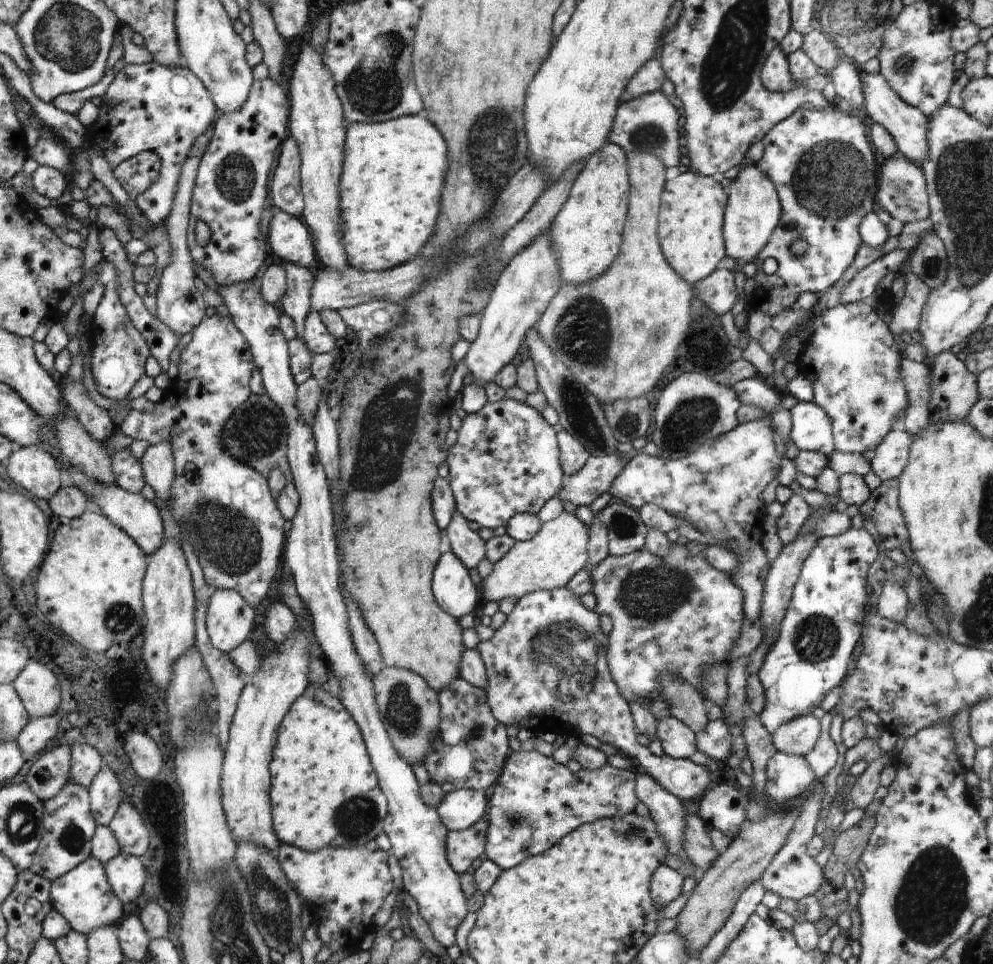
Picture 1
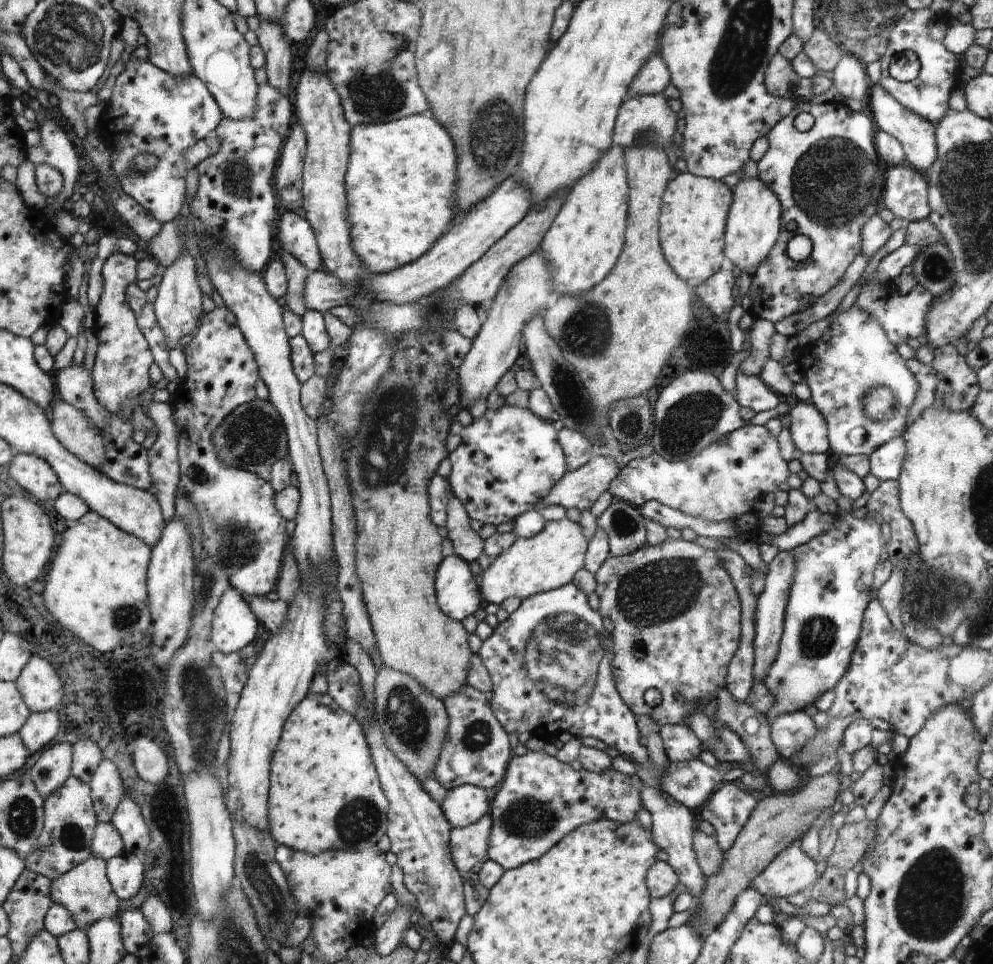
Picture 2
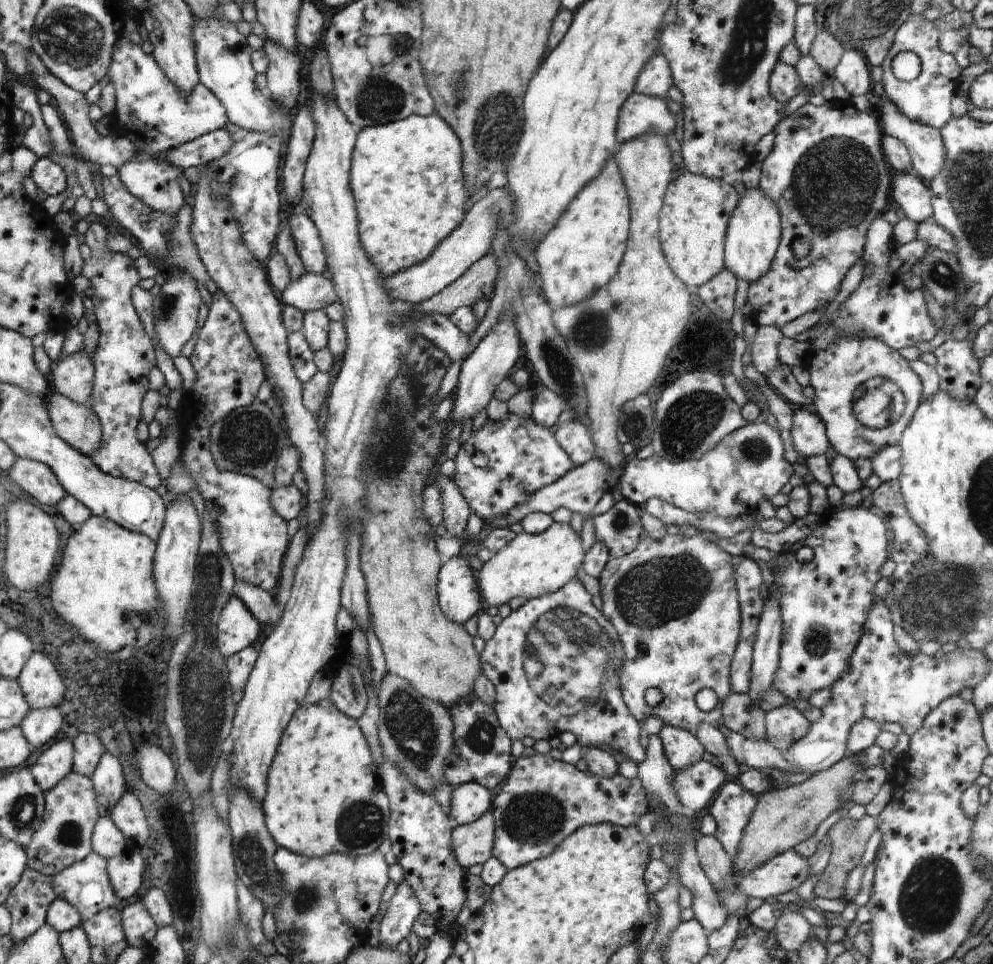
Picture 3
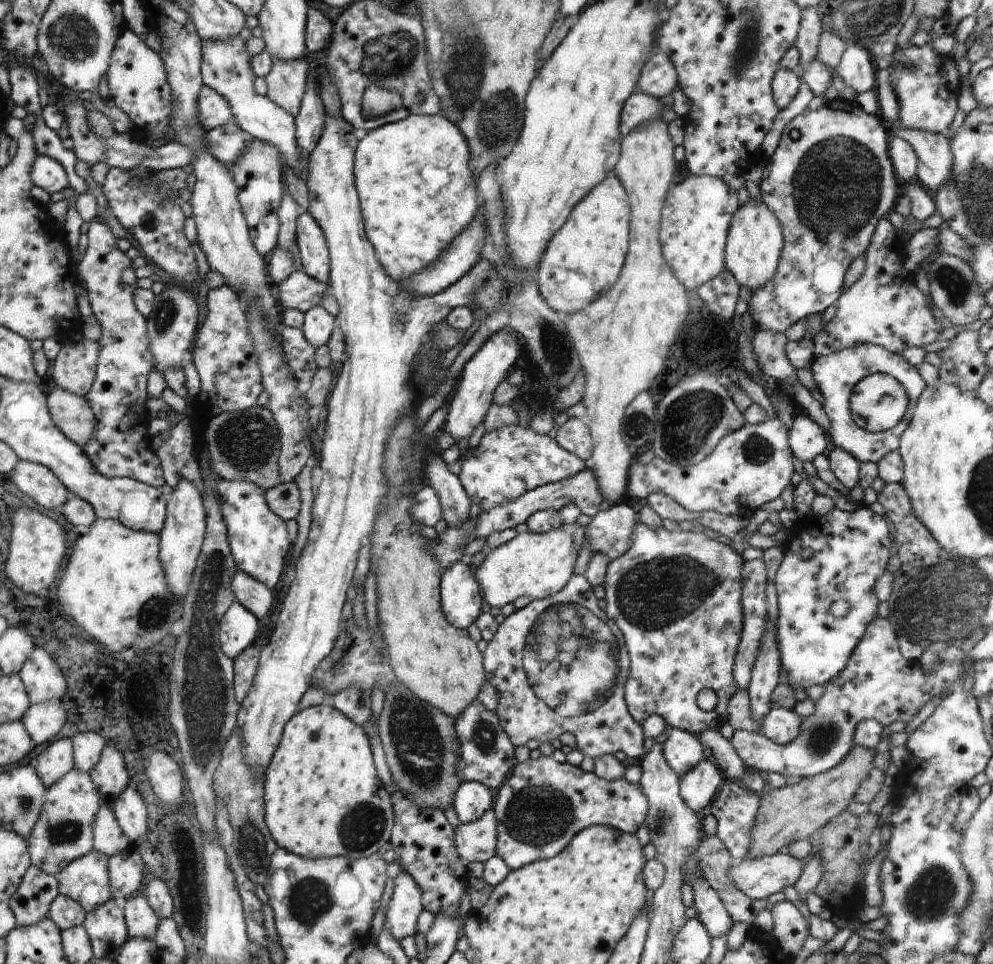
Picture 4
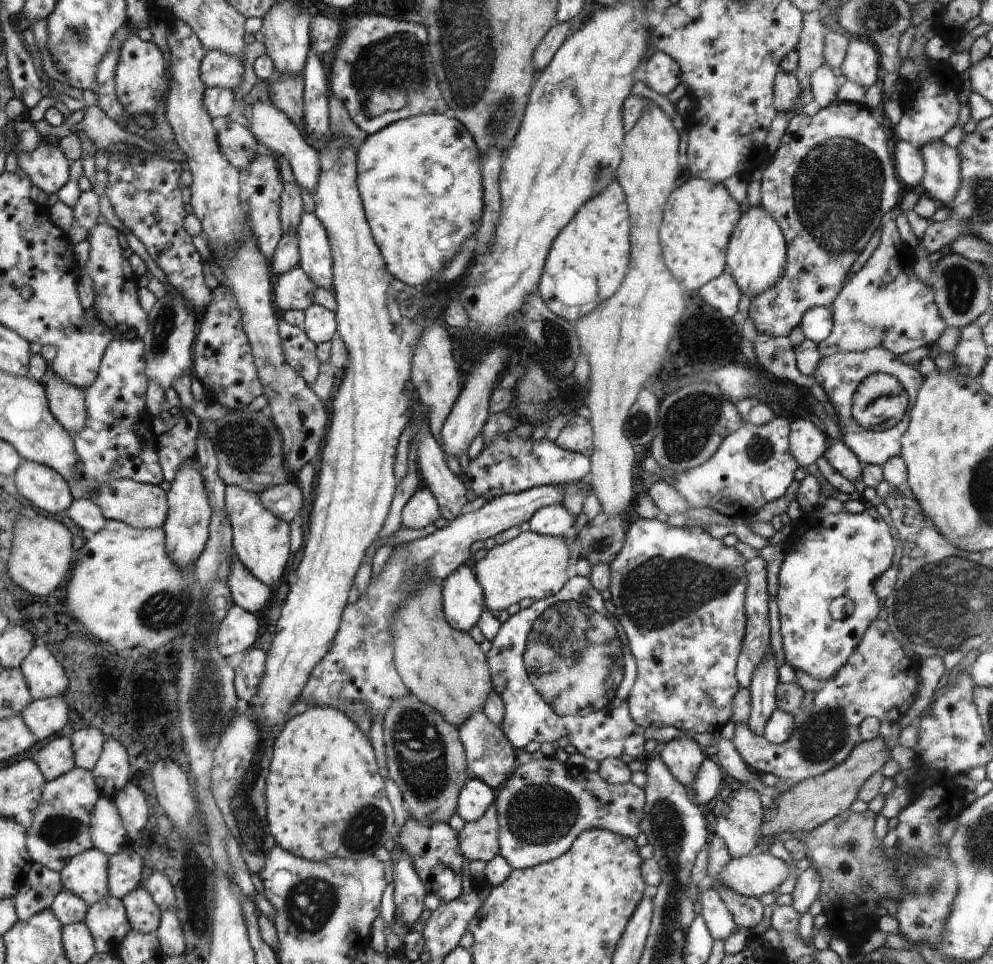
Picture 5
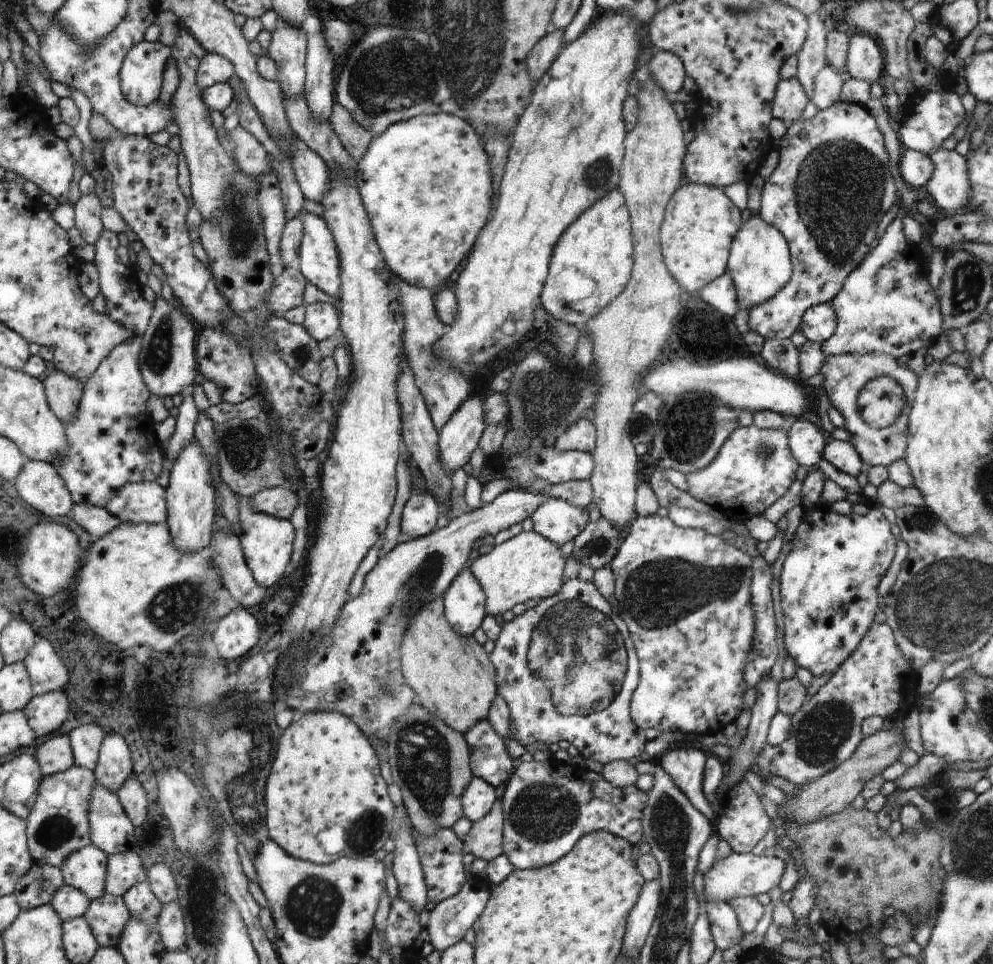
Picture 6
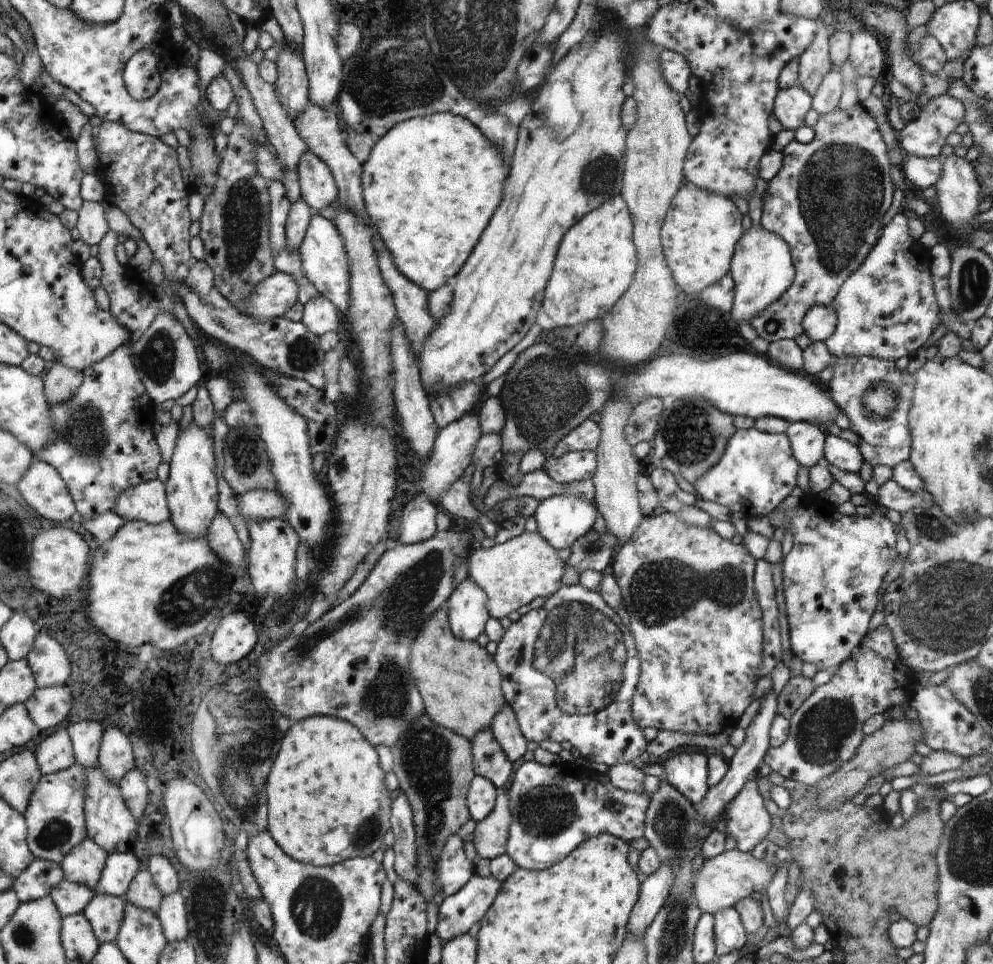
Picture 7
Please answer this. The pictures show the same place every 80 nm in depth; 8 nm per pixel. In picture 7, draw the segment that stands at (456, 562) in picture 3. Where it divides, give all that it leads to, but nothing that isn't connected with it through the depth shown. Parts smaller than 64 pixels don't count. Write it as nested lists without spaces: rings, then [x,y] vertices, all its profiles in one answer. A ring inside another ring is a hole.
[[[469,576],[461,580],[447,600],[451,631],[464,640],[476,640],[486,630],[491,613],[486,612],[486,595]]]

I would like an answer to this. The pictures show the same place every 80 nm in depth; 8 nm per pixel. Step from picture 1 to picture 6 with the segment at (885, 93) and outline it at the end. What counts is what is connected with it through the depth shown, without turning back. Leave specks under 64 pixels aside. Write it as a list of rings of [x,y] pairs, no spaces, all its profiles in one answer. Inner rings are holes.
[[[938,147],[929,154],[933,169],[923,191],[944,212],[956,212],[968,204],[970,181],[964,156]]]

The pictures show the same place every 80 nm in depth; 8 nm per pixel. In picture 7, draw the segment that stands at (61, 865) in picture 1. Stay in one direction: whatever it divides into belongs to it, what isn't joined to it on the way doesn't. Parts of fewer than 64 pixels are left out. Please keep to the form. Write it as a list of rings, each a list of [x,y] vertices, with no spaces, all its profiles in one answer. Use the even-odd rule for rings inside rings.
[[[79,764],[39,778],[32,791],[27,811],[27,843],[36,859],[62,863],[64,858],[87,838],[85,818],[85,768]]]

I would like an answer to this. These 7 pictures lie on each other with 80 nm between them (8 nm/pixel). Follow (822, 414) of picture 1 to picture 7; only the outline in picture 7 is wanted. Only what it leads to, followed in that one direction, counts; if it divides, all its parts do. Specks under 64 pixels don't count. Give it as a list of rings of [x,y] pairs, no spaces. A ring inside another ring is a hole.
[[[796,421],[790,423],[785,435],[789,438],[794,458],[799,466],[811,469],[824,458],[826,436],[818,425]]]

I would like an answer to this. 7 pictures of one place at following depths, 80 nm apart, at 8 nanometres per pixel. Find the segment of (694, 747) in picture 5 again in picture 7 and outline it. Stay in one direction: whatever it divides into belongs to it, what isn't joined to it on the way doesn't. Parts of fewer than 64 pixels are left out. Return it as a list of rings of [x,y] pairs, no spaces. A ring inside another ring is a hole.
[[[679,753],[668,758],[663,779],[679,790],[694,806],[705,799],[709,786],[707,757],[701,753]]]

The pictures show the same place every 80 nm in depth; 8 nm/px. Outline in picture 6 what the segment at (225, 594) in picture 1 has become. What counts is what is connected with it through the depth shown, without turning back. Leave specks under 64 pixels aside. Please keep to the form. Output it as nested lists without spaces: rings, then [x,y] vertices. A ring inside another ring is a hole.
[[[238,606],[217,622],[213,643],[226,663],[244,656],[258,642],[258,636],[256,618],[249,609]]]

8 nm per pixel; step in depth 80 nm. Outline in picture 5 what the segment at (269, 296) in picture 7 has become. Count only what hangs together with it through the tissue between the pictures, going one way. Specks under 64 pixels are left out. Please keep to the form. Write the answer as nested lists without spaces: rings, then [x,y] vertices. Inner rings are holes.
[[[299,267],[278,275],[276,283],[276,304],[280,311],[300,309],[305,311],[314,304],[314,288],[317,286]]]

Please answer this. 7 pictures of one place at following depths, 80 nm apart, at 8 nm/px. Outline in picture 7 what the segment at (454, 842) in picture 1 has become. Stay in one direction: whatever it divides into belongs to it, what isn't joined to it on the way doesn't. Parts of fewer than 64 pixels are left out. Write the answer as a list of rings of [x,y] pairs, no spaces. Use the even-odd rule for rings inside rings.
[[[500,789],[494,810],[482,822],[476,823],[472,833],[472,844],[478,858],[492,860],[507,852],[511,820],[509,796],[506,790]]]

